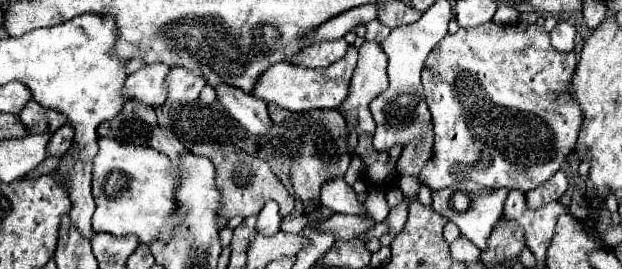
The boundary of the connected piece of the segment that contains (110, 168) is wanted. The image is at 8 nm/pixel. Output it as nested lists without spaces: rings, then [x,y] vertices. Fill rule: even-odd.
[[[99,137],[97,145],[99,153],[91,159],[91,189],[97,205],[93,229],[113,235],[135,233],[141,243],[169,237],[171,225],[165,219],[175,211],[175,189],[179,185],[179,173],[171,167],[169,159],[151,147],[123,145],[115,137]]]

